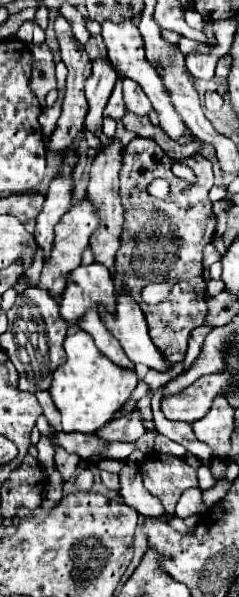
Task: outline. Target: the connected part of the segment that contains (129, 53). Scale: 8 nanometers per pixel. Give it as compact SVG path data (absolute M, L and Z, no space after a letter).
M105 21L101 35L103 35L105 47L107 47L107 53L109 53L109 61L111 61L111 65L115 67L117 75L119 75L119 77L133 79L135 83L139 83L141 89L147 93L149 101L153 103L155 111L159 113L159 125L161 125L161 129L163 129L169 137L173 137L177 143L181 143L181 145L187 143L187 141L191 139L191 131L185 127L185 123L183 123L183 119L179 117L179 113L175 113L175 109L173 109L173 105L171 105L171 99L167 97L167 91L163 89L163 83L161 83L161 79L159 79L159 75L157 75L155 69L147 63L139 29L137 29L131 21L125 21L125 23L111 23L111 21Z

